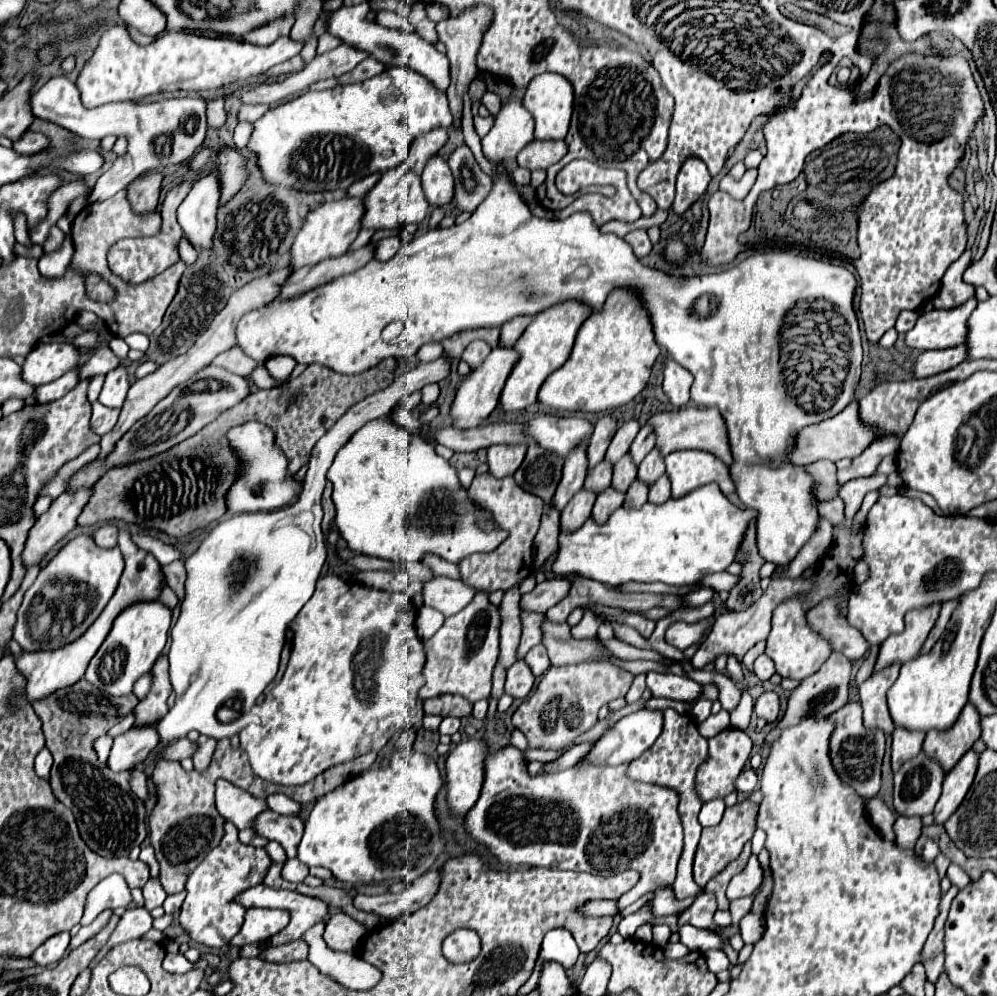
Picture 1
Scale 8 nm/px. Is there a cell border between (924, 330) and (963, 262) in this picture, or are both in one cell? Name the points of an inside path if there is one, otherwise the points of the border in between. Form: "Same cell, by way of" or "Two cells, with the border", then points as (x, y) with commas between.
Two cells, with the border (935, 309), (956, 308), (957, 306), (961, 306), (961, 304), (964, 304), (965, 302), (968, 302), (971, 298), (975, 297)

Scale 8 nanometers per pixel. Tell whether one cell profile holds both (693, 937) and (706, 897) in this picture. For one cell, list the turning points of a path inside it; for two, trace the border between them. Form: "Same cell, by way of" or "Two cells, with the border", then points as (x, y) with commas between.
Two cells, with the border (680, 927), (683, 926), (683, 924), (691, 924), (691, 926), (695, 926), (695, 928), (711, 931), (714, 934), (721, 934)

